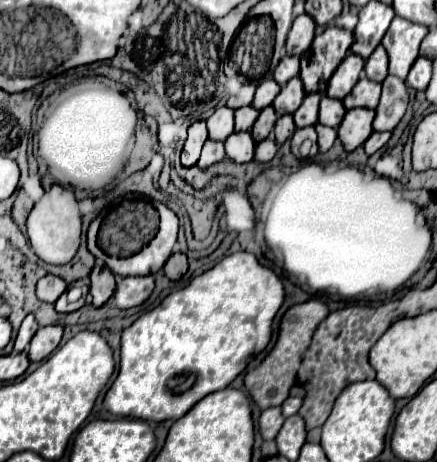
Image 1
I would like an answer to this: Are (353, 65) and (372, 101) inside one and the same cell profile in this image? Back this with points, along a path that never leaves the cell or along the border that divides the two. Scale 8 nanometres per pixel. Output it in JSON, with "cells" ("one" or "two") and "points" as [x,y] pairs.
{"cells":"two","points":[[342,101],[344,100],[344,98],[348,97],[348,94],[352,93],[353,87],[361,80],[361,77],[364,76]]}

